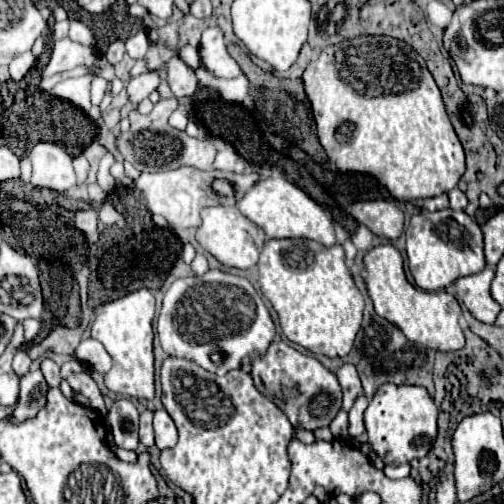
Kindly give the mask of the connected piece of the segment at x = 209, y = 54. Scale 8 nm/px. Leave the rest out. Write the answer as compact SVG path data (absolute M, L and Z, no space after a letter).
M208 27L200 39L200 57L204 67L216 77L240 75L238 63L228 55L224 45L224 33L220 27Z

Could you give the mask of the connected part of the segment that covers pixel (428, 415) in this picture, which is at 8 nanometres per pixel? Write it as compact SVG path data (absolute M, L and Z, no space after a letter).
M380 385L364 413L368 443L386 465L400 465L410 463L412 459L422 459L432 449L436 439L436 419L438 407L426 389L416 385Z

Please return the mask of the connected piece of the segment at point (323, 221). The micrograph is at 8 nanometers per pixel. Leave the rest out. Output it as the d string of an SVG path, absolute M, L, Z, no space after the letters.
M270 177L260 179L238 203L238 209L264 229L268 239L286 239L286 237L302 237L322 243L324 247L332 247L336 243L332 217L300 187L290 183L286 177Z

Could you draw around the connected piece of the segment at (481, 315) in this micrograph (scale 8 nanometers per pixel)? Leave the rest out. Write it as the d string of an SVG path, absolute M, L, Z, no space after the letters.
M486 267L480 273L460 277L454 283L454 295L466 309L482 323L492 325L500 313L500 305L490 297L490 283L494 279L494 271Z

